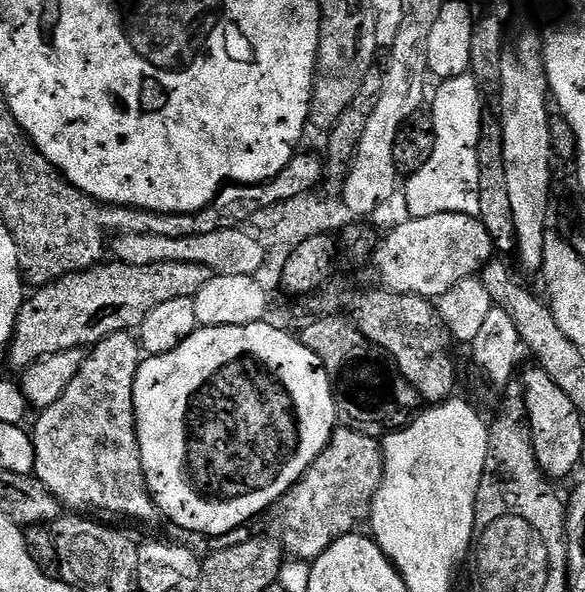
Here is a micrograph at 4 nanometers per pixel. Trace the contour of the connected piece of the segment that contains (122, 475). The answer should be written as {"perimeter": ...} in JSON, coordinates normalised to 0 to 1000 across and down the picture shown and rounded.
{"perimeter":[[[227,561],[193,563],[169,576],[142,601],[137,627],[130,627],[130,640],[116,647],[109,667],[96,674],[82,689],[70,693],[63,699],[65,713],[55,723],[55,743],[58,748],[58,797],[68,816],[82,826],[87,836],[94,840],[101,853],[120,863],[154,863],[147,860],[169,860],[174,867],[190,867],[195,873],[217,873],[222,880],[263,880],[272,878],[274,868],[270,851],[263,848],[263,838],[256,834],[256,824],[250,814],[250,804],[243,794],[243,770],[236,753],[236,723],[229,720],[229,649],[238,620],[246,608],[246,591],[239,581],[238,571]]]}

